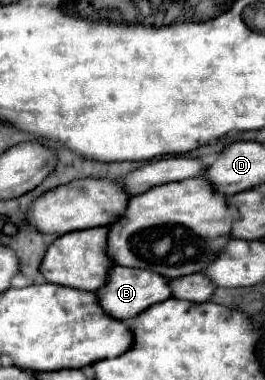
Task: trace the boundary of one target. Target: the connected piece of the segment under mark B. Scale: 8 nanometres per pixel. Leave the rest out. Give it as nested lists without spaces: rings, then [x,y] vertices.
[[[113,265],[109,275],[107,275],[107,283],[105,287],[101,287],[101,291],[97,291],[97,299],[101,303],[101,307],[119,321],[127,321],[133,319],[135,315],[139,315],[141,311],[149,309],[155,303],[161,303],[165,299],[171,297],[171,287],[169,287],[169,279],[153,273],[153,271],[137,271],[131,267],[121,265]]]

